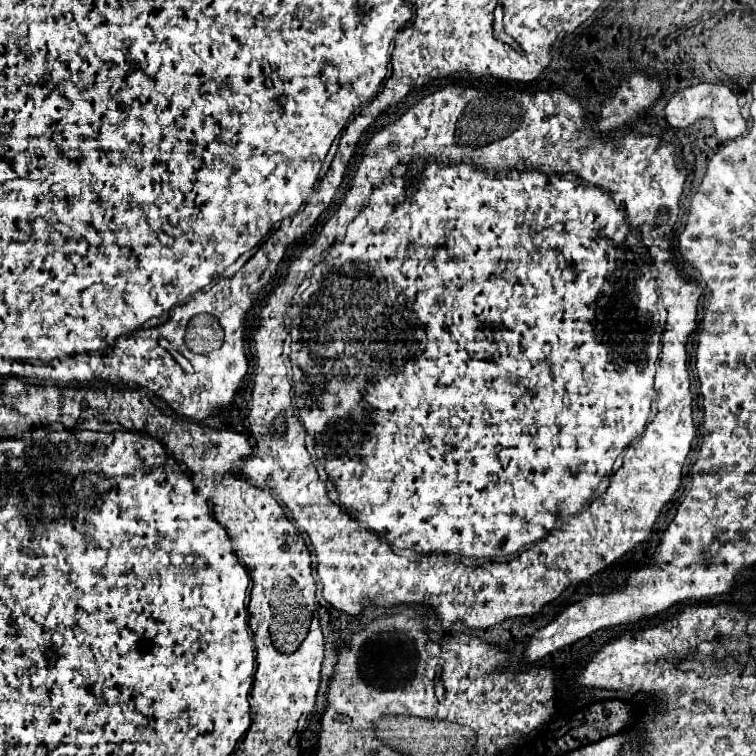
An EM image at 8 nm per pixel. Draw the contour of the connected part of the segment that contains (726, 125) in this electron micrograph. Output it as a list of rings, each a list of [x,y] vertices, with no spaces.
[[[696,84],[696,86],[684,88],[668,100],[668,104],[664,108],[664,114],[666,114],[666,122],[674,128],[686,128],[686,126],[694,124],[694,120],[710,116],[714,126],[716,126],[718,138],[724,140],[724,142],[728,142],[730,138],[738,138],[746,132],[746,120],[740,114],[736,96],[724,84]]]

